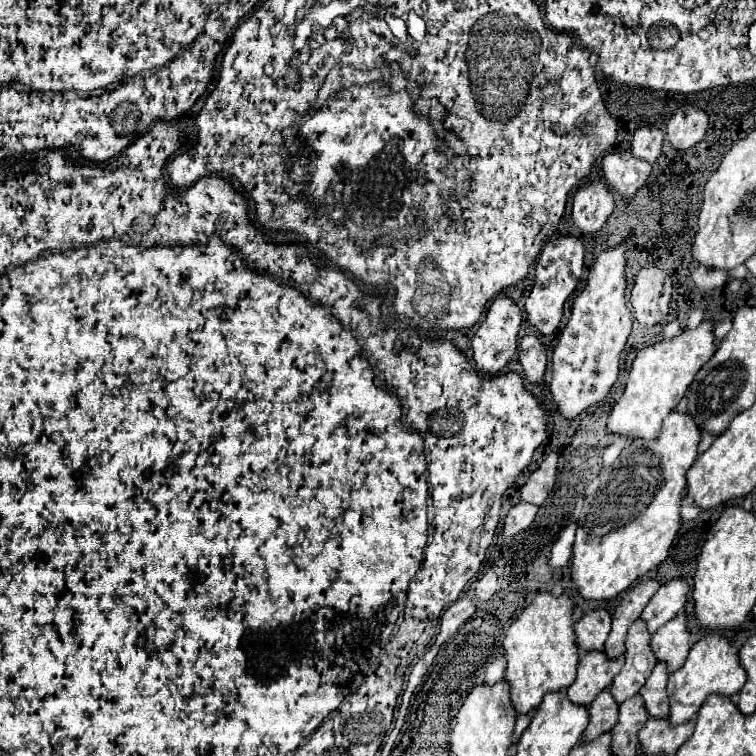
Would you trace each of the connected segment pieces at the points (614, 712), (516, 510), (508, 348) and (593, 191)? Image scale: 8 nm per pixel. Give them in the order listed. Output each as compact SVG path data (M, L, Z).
M604 689L594 703L590 703L590 725L584 731L584 741L596 739L600 733L618 723L618 703L608 689Z
M518 503L514 505L508 515L504 517L504 525L502 525L502 535L510 537L510 535L516 535L520 531L524 531L536 517L536 511L538 507L530 505L530 503Z
M498 297L490 305L486 319L480 323L476 335L472 337L472 351L474 351L476 367L482 373L500 373L516 353L518 331L520 331L520 309L508 297Z
M604 181L582 185L572 197L572 219L584 235L598 233L614 211L614 197Z

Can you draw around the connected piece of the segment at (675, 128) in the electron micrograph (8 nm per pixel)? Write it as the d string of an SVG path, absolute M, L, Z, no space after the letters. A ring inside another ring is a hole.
M678 109L666 125L668 139L672 147L678 151L686 151L694 147L698 141L702 141L706 129L708 117L698 109Z

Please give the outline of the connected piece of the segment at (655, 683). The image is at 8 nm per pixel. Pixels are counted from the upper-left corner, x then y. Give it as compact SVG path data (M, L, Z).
M658 661L652 675L648 677L646 685L642 687L640 695L644 697L646 703L646 711L652 717L662 717L670 713L670 701L668 701L668 693L666 693L666 681L668 681L668 671L666 671L666 663Z

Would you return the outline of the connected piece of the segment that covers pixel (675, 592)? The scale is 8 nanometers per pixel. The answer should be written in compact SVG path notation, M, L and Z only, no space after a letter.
M684 577L670 579L658 589L658 593L650 599L650 603L642 613L642 619L648 623L650 633L658 631L668 619L672 619L676 613L680 613L686 607L688 593L690 593L690 585Z

